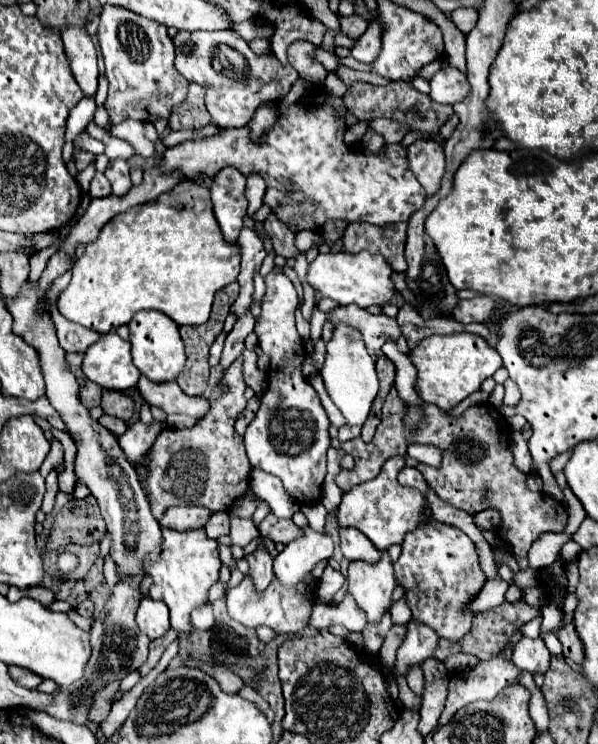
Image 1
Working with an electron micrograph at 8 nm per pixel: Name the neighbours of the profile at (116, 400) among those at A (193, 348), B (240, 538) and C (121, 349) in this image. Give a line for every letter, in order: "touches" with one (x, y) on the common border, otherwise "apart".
A: apart
B: apart
C: touches (117, 390)

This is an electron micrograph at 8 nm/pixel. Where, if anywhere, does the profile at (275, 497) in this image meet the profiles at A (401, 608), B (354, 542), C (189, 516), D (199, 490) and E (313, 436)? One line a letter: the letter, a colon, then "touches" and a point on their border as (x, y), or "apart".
A: apart
B: apart
C: apart
D: touches (249, 476)
E: touches (281, 482)

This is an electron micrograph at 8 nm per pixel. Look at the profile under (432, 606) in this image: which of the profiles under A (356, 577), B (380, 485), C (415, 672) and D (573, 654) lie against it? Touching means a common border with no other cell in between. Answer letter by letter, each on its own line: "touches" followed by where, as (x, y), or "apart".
A: touches (393, 573)
B: touches (408, 532)
C: apart
D: apart

